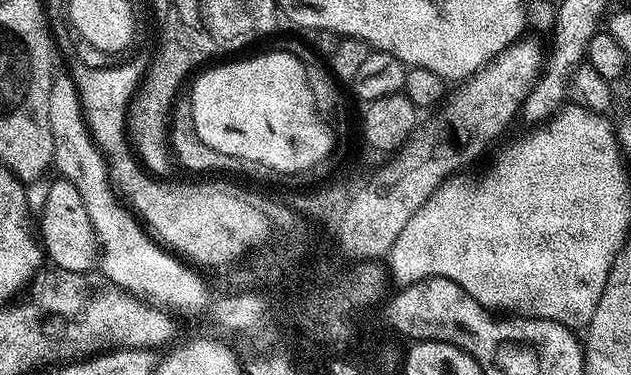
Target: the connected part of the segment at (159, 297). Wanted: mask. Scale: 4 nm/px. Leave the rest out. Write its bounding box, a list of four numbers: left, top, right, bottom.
[48,76,211,318]

